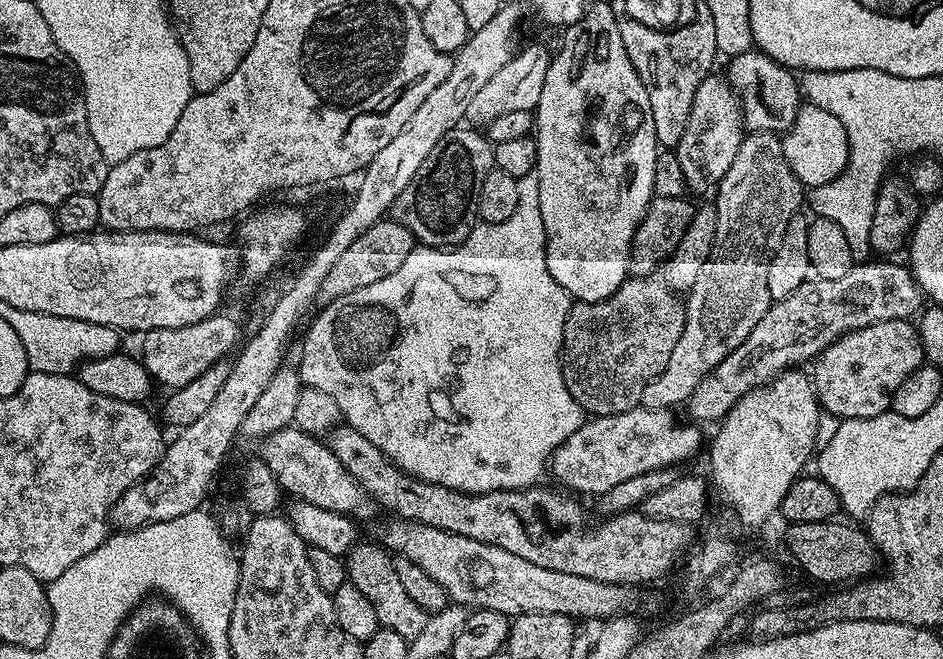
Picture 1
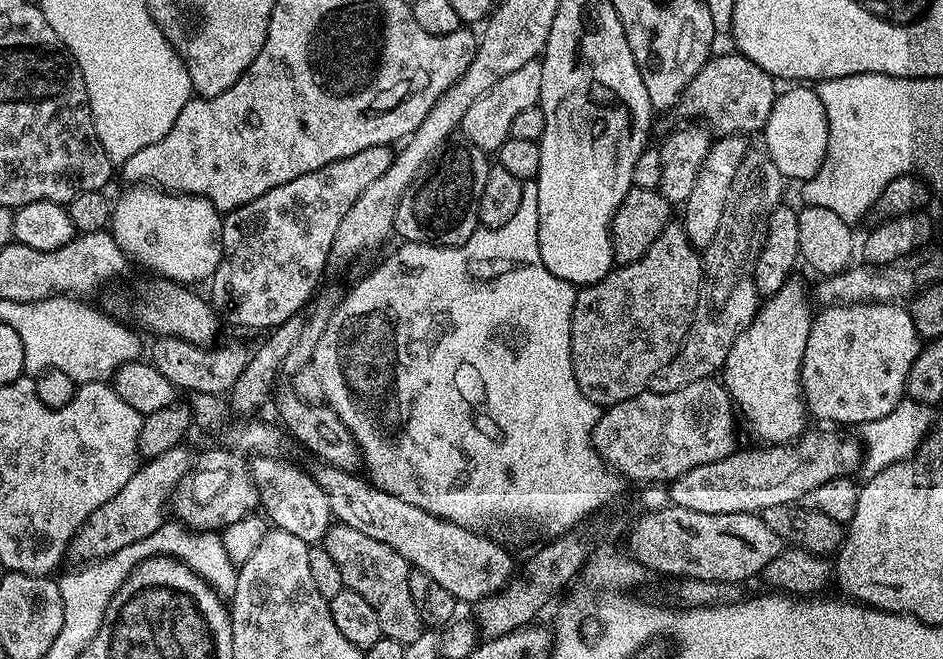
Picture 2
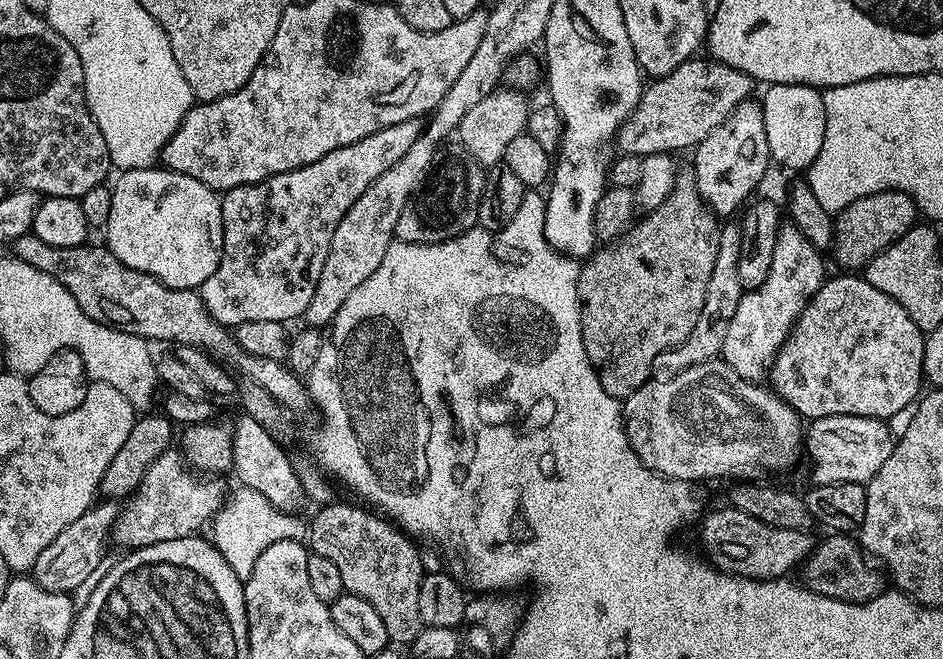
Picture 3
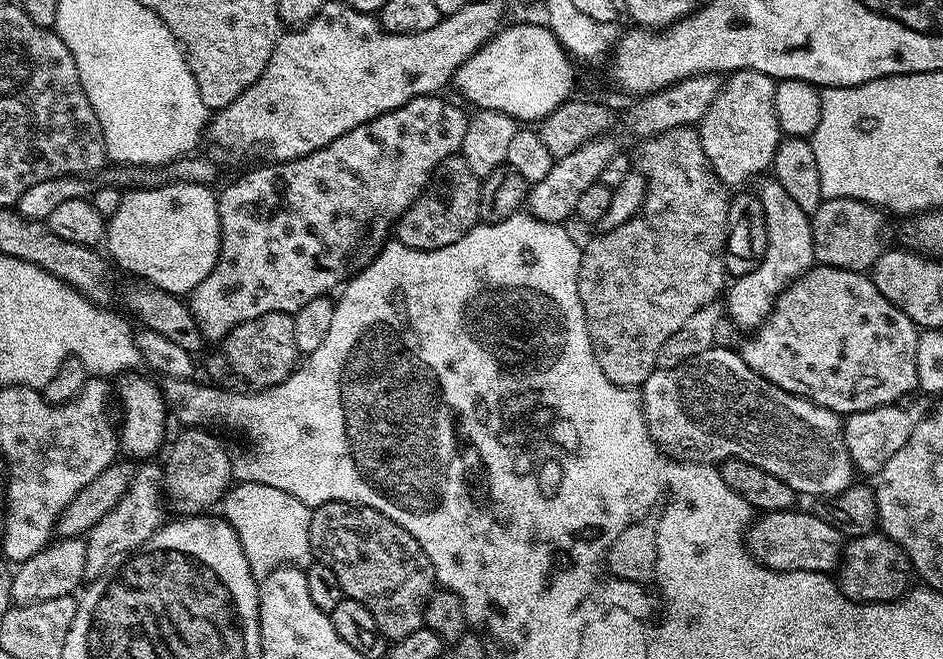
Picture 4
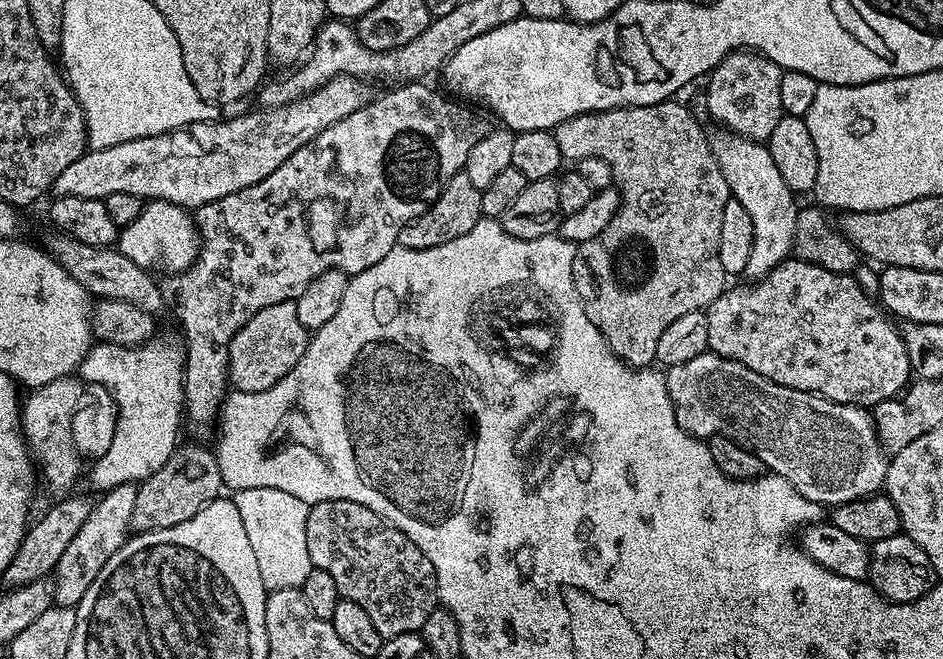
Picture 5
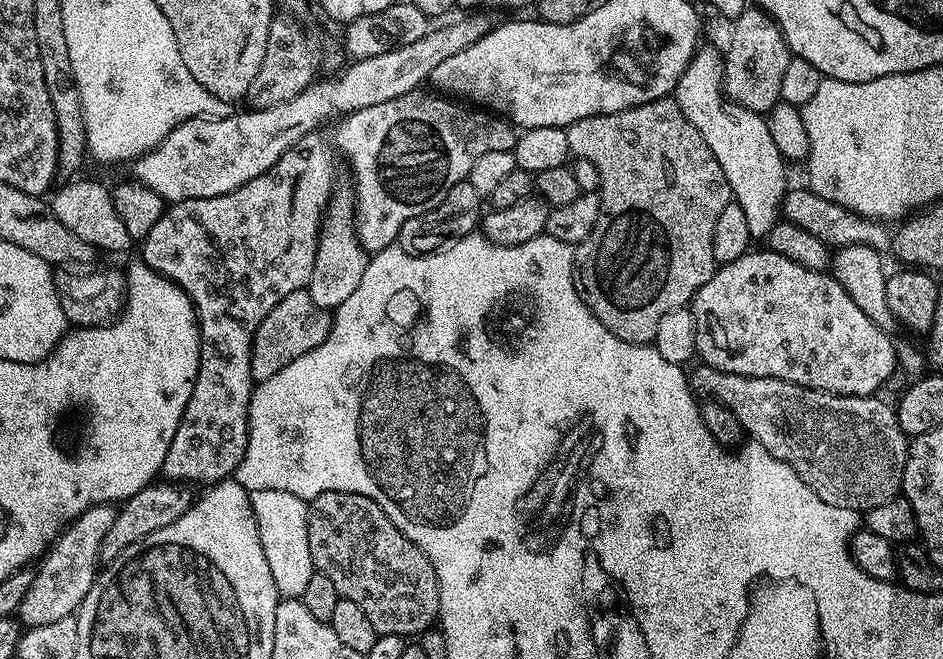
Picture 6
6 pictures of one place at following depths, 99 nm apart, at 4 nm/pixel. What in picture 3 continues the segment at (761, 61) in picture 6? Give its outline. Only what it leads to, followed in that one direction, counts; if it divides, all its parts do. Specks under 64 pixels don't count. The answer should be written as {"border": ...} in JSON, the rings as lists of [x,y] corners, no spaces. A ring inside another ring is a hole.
{"border":[[[752,98],[743,100],[732,111],[730,118],[726,118],[726,122],[722,122],[714,130],[710,130],[710,134],[706,134],[706,138],[702,138],[702,142],[697,144],[694,149],[696,157],[692,160],[690,171],[696,181],[696,189],[704,203],[720,218],[728,218],[724,216],[728,216],[736,210],[738,212],[753,195],[752,190],[759,186],[760,179],[768,172],[770,146],[766,142],[764,110],[757,101],[756,104],[754,101],[755,99]]]}

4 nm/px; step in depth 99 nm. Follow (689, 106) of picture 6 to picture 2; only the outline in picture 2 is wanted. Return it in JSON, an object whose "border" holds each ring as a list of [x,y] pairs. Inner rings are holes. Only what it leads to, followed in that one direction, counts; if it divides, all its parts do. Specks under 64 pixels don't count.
{"border":[[[796,278],[788,279],[782,286],[782,290],[778,290],[773,296],[767,297],[761,303],[760,307],[756,310],[756,316],[750,321],[748,325],[744,327],[744,332],[738,334],[738,338],[734,342],[734,346],[730,346],[730,354],[726,354],[726,362],[722,369],[722,383],[728,390],[729,396],[732,397],[732,403],[740,412],[744,415],[744,420],[748,423],[748,428],[757,436],[758,439],[762,440],[765,445],[771,446],[774,444],[787,444],[789,442],[795,442],[804,435],[806,431],[806,425],[804,423],[810,420],[808,410],[804,406],[804,391],[800,389],[800,367],[802,366],[802,354],[806,354],[806,338],[810,338],[810,326],[812,325],[814,314],[812,309],[808,306],[808,300],[810,304],[810,296],[804,293],[802,285],[796,281]]]}

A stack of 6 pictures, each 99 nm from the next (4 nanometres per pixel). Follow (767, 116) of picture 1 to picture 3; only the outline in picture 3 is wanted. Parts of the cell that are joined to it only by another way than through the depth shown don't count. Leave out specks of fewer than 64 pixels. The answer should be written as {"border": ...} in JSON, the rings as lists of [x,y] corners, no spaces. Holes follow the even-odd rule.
{"border":[[[693,58],[678,70],[653,79],[643,89],[640,101],[624,119],[618,133],[618,148],[626,156],[653,156],[659,152],[676,154],[679,148],[695,149],[743,100],[753,95],[754,81],[742,70],[726,66],[721,60]]]}

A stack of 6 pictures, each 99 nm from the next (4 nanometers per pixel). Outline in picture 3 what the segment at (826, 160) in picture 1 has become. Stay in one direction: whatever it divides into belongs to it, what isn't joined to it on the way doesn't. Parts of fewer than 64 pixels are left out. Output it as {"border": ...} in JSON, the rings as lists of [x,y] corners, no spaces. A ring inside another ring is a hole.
{"border":[[[773,84],[767,89],[768,92],[762,99],[762,107],[764,110],[764,121],[766,122],[766,142],[770,146],[770,157],[776,160],[784,168],[801,168],[807,170],[814,162],[814,158],[818,158],[818,150],[822,150],[822,138],[826,138],[826,106],[824,105],[824,94],[821,89],[812,88],[809,84]]]}

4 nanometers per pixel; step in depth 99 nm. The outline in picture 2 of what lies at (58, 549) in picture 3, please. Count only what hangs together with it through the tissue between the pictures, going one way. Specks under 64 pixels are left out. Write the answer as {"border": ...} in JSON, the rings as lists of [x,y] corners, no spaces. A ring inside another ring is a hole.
{"border":[[[181,446],[174,450],[166,450],[166,454],[158,454],[158,458],[153,460],[144,460],[137,467],[135,474],[128,479],[126,486],[122,486],[122,490],[118,490],[118,494],[114,494],[110,502],[102,502],[102,506],[98,506],[98,510],[94,510],[94,514],[90,514],[87,522],[79,528],[76,537],[68,545],[67,559],[69,561],[72,559],[73,565],[83,566],[122,550],[122,546],[130,546],[130,542],[142,542],[142,538],[150,538],[150,534],[154,534],[154,530],[158,530],[166,522],[164,508],[166,512],[172,499],[172,493],[180,484],[180,479],[187,476],[193,467],[194,456],[191,456],[186,449],[187,447]]]}

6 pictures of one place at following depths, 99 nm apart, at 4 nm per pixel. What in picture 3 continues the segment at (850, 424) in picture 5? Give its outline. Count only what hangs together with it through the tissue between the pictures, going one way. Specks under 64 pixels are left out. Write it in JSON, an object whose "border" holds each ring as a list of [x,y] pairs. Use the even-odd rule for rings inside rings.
{"border":[[[720,358],[707,360],[698,366],[690,366],[686,370],[665,375],[663,378],[649,379],[648,383],[642,385],[638,390],[634,390],[634,394],[627,396],[622,404],[624,433],[628,439],[628,444],[649,472],[657,472],[669,480],[697,482],[696,480],[712,480],[715,476],[728,476],[731,472],[742,471],[743,468],[788,468],[796,460],[796,451],[799,448],[801,451],[802,448],[802,418],[775,392],[767,387],[764,387],[765,389],[760,387],[764,386],[750,380],[744,380],[734,370],[730,370],[730,366]]]}

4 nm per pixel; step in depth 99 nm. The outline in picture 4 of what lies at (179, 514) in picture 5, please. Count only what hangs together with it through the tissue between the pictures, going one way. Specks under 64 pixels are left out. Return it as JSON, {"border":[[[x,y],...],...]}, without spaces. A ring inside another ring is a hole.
{"border":[[[188,426],[183,429],[184,433],[176,441],[169,443],[166,448],[168,457],[162,460],[164,470],[164,494],[169,505],[172,504],[177,508],[177,513],[184,516],[195,516],[197,514],[207,513],[215,509],[223,501],[225,493],[228,492],[230,485],[233,483],[232,475],[233,457],[228,456],[224,449],[224,444],[216,436],[211,436],[211,431],[205,430],[200,426]]]}

